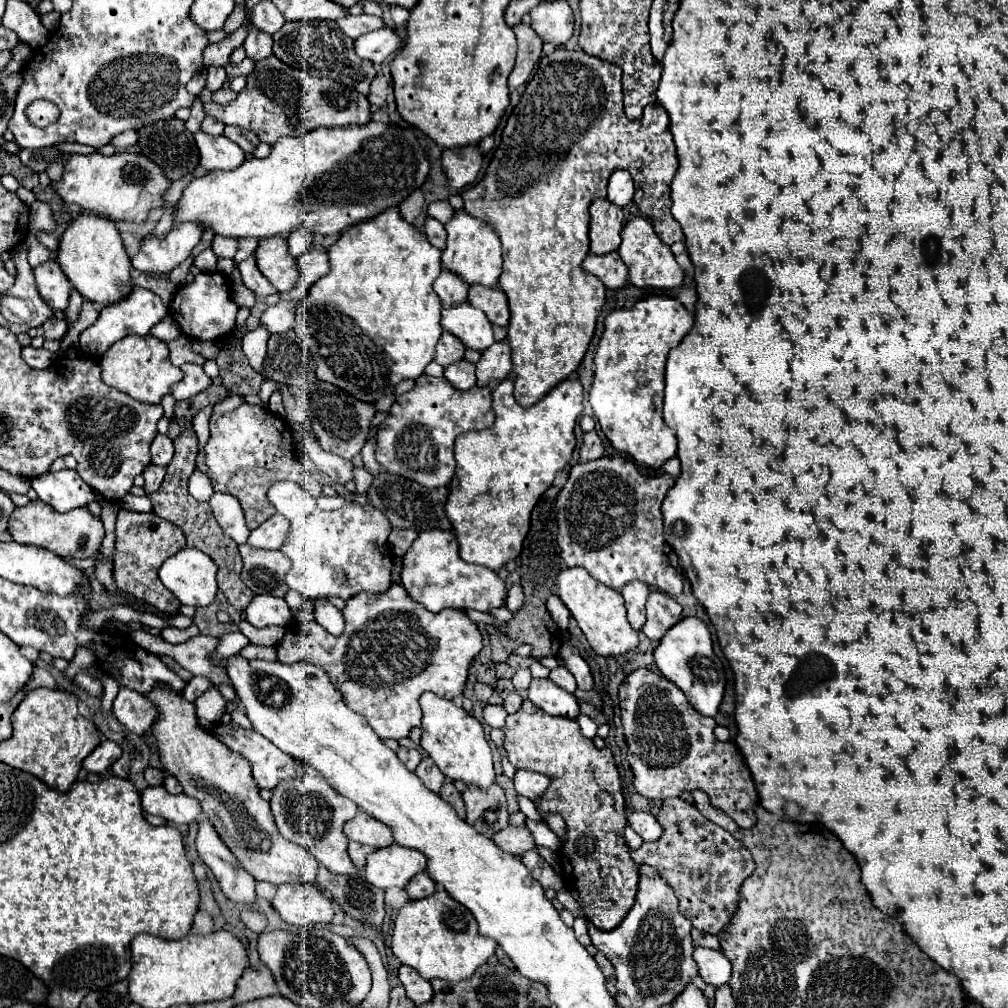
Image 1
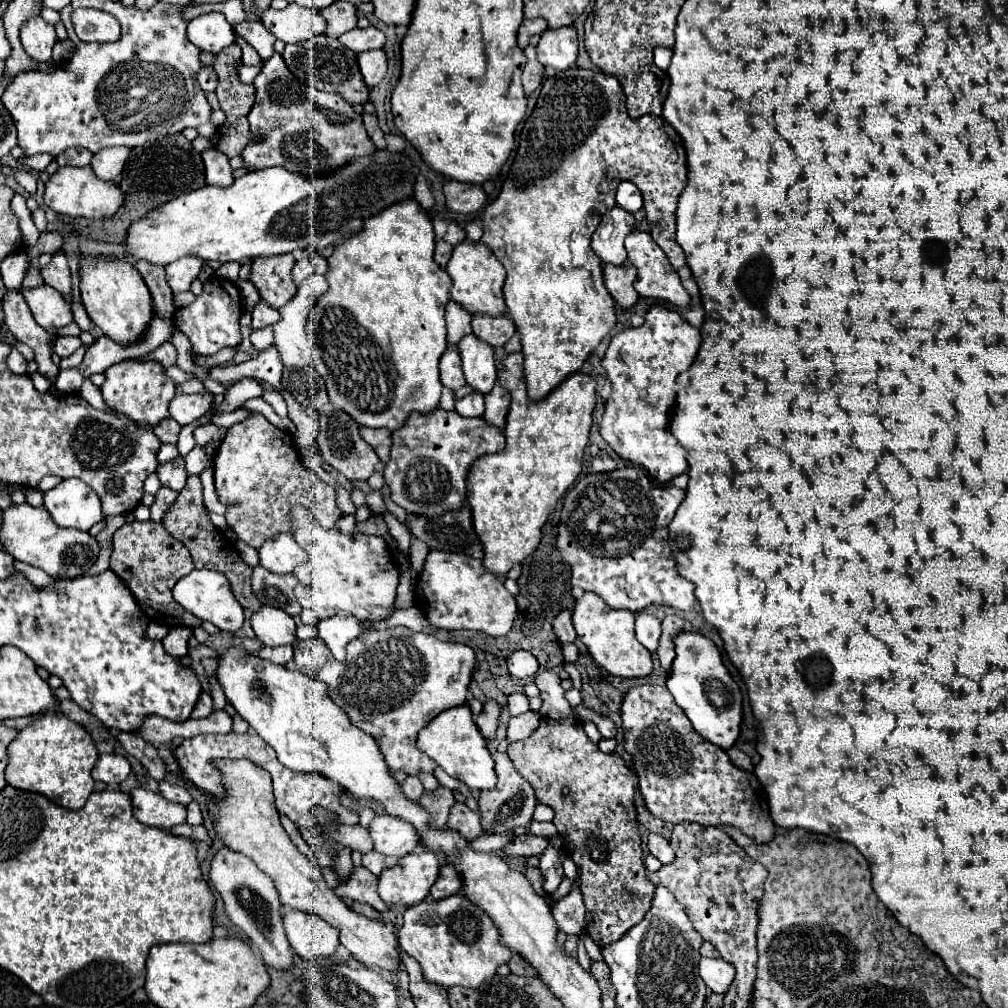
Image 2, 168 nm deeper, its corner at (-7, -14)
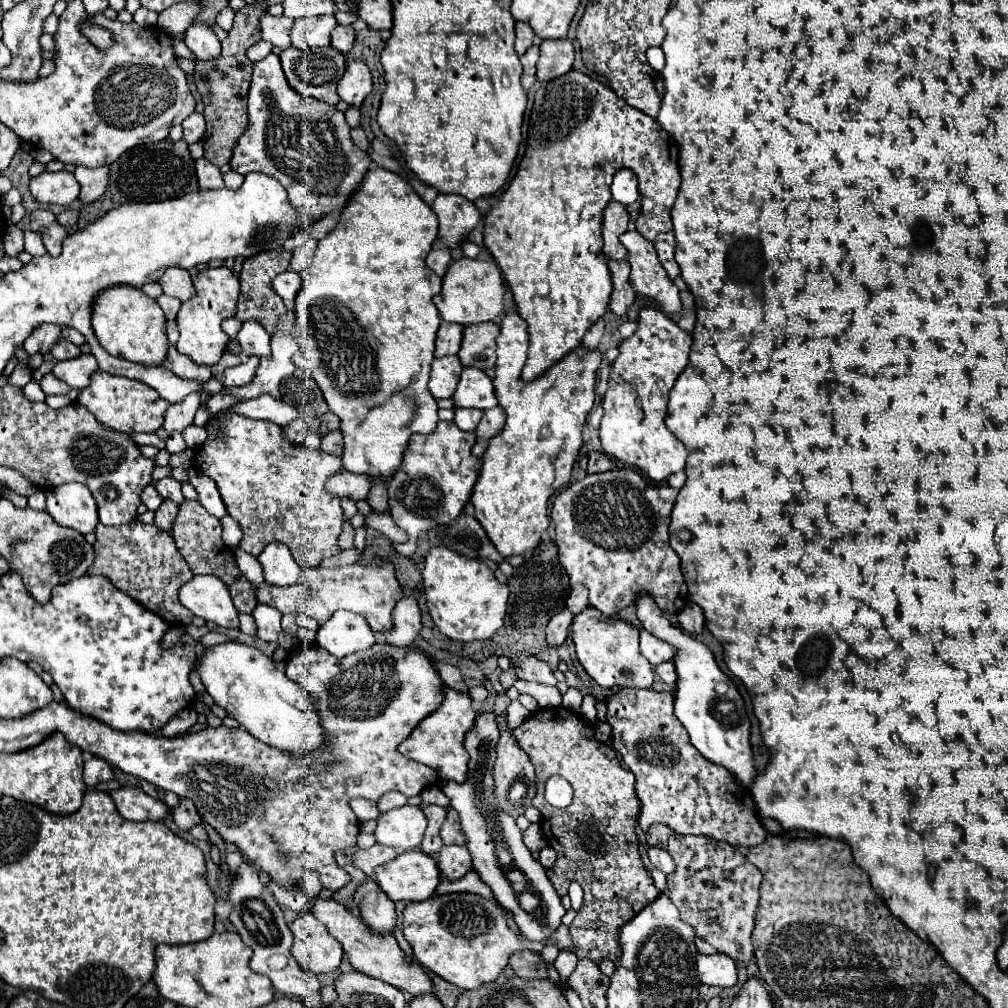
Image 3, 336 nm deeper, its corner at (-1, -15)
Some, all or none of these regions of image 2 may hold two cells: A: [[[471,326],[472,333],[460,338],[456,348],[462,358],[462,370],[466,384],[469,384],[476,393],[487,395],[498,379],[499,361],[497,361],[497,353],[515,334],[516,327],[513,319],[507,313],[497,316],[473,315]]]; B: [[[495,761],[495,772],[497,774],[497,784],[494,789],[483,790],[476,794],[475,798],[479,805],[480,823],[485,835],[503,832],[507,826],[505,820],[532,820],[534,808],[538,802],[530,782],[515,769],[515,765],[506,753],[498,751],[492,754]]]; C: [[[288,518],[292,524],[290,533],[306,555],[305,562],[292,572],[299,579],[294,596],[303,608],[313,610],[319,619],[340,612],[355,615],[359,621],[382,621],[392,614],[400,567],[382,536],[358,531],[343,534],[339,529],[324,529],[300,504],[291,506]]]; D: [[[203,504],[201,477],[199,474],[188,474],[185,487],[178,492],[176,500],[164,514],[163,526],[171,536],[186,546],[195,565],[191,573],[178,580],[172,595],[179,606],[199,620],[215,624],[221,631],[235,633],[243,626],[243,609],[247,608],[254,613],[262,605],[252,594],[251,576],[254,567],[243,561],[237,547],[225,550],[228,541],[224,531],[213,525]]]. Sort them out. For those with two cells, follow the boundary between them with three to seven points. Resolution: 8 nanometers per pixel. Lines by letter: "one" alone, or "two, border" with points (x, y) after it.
A: two, border (471, 333), (474, 333), (498, 350)
B: one
C: one
D: two, border (195, 569), (206, 568), (221, 572), (228, 581), (234, 599), (244, 608)

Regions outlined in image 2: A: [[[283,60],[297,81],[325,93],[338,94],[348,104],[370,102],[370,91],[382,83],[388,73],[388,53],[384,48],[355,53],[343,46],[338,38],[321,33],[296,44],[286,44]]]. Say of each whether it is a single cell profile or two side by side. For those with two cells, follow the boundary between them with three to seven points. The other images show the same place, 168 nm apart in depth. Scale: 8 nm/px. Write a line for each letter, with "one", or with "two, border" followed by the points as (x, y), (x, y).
A: two, border (357, 53), (358, 68), (364, 83), (370, 90)

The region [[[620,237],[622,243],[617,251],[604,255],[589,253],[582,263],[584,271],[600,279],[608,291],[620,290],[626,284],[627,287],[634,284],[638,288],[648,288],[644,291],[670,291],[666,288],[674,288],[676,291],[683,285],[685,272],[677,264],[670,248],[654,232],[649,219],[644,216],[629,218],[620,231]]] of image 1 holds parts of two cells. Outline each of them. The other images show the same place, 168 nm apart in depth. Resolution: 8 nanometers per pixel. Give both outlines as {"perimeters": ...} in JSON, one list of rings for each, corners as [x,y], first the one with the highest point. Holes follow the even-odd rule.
{"perimeters":[[[[644,216],[631,217],[625,221],[623,230],[620,231],[622,243],[618,248],[618,254],[622,262],[626,264],[629,273],[630,286],[648,288],[644,291],[670,291],[666,288],[678,290],[684,283],[685,272],[677,264],[675,256],[670,248],[660,240],[651,221]]],[[[618,251],[609,252],[609,254],[597,255],[589,253],[582,263],[582,268],[589,274],[594,274],[606,289],[620,290],[630,284],[629,273],[626,264],[622,262]]]]}

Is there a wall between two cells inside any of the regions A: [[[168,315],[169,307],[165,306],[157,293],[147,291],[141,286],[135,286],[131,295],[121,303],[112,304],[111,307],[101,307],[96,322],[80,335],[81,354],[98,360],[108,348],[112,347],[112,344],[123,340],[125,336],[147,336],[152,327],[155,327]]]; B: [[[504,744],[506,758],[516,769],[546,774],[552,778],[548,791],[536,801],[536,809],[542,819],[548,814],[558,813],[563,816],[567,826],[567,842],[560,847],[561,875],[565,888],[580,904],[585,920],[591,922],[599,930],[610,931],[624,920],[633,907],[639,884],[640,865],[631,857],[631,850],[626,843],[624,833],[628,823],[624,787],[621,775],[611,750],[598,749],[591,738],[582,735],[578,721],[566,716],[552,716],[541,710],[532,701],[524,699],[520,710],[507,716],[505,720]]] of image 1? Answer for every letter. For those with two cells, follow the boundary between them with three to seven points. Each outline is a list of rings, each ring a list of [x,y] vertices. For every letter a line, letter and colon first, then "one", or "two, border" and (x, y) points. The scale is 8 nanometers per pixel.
A: one
B: one

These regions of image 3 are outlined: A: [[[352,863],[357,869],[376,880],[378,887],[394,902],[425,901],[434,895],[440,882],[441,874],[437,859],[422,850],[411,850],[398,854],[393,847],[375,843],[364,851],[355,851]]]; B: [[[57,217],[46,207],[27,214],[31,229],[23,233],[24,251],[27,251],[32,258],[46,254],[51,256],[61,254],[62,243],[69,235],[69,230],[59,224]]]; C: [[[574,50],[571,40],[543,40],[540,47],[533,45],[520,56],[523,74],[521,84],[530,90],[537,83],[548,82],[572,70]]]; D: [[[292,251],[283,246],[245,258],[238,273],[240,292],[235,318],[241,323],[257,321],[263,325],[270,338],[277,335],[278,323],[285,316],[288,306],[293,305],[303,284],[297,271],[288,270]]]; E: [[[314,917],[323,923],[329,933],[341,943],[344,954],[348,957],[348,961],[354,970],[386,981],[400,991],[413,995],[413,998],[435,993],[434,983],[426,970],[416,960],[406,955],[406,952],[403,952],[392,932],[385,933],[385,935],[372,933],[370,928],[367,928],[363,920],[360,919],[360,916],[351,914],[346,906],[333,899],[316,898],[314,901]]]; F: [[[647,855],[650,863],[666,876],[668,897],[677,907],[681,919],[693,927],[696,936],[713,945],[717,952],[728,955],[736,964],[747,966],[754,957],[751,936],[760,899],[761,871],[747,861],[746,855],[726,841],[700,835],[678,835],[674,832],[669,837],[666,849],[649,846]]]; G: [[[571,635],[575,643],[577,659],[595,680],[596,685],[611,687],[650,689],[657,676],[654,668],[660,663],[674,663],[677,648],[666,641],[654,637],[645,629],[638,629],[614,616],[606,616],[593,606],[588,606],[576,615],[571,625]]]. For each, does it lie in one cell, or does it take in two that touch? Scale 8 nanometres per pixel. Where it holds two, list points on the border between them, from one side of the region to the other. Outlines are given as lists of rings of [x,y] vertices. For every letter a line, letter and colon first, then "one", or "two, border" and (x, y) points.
A: two, border (398, 854), (378, 865), (373, 870), (372, 877)
B: two, border (30, 231), (32, 230), (41, 235), (42, 243), (47, 253)
C: two, border (540, 47), (535, 65), (535, 79), (537, 82)
D: two, border (288, 270), (279, 272), (271, 281), (272, 290), (287, 306)
E: one
F: two, border (666, 849), (675, 865), (674, 870), (666, 876)
G: two, border (640, 629), (639, 650), (653, 668)

